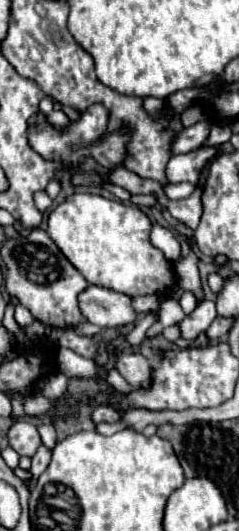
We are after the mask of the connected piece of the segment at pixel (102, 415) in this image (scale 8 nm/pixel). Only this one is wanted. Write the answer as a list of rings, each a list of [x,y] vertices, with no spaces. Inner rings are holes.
[[[96,406],[92,412],[92,420],[96,424],[100,422],[118,422],[120,420],[120,412],[114,410],[112,406]]]

